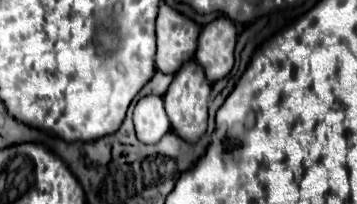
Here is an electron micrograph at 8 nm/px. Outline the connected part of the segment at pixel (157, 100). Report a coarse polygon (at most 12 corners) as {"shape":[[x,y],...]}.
{"shape":[[162,96],[134,108],[138,140],[156,144],[170,130]]}

